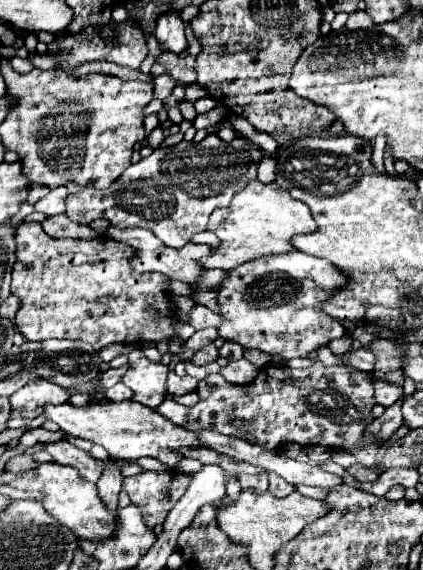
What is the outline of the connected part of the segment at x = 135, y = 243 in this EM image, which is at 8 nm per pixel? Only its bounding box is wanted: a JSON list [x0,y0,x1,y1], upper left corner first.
[107,224,211,284]

